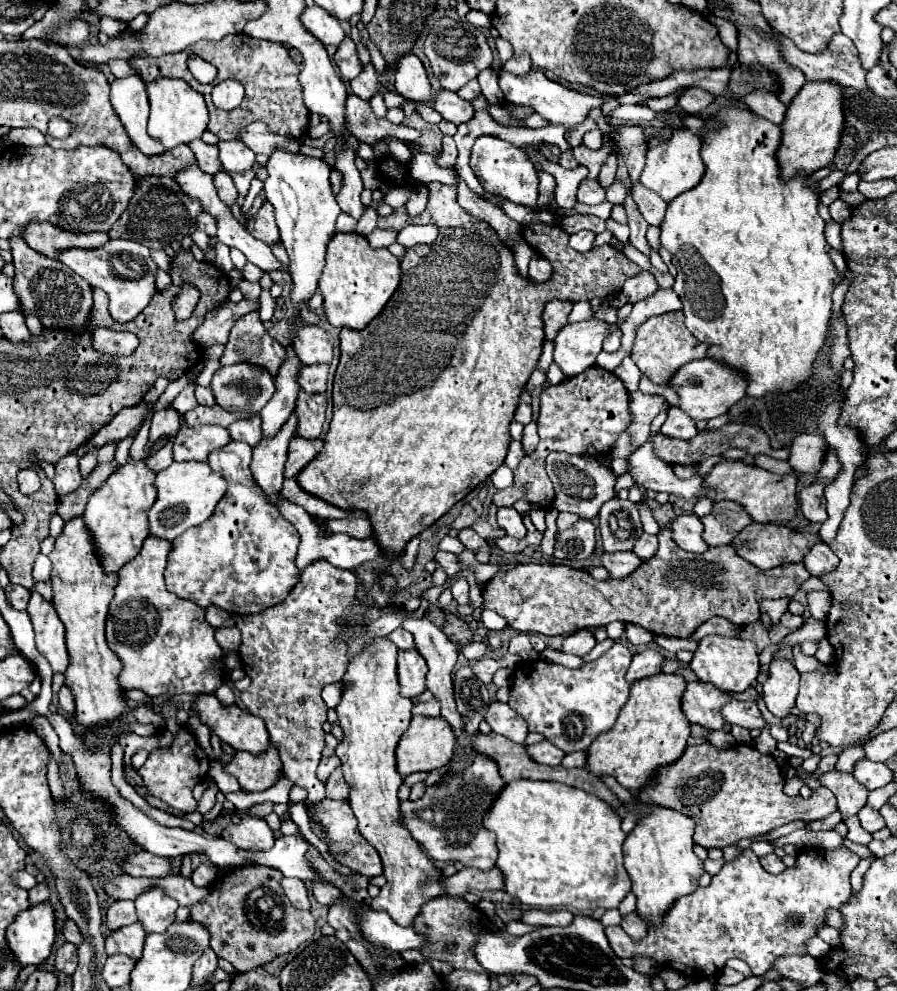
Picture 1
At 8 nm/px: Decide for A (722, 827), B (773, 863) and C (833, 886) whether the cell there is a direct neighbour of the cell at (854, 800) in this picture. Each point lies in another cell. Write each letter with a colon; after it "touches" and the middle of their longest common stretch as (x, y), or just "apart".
A: touches (832, 793)
B: apart
C: apart

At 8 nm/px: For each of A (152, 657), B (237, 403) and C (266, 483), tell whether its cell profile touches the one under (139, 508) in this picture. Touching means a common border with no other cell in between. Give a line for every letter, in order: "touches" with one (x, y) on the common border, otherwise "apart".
A: touches (136, 554)
B: apart
C: apart

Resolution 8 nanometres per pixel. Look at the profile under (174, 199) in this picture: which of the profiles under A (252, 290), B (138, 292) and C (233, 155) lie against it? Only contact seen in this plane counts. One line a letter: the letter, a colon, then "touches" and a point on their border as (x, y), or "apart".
A: apart
B: touches (132, 240)
C: apart

